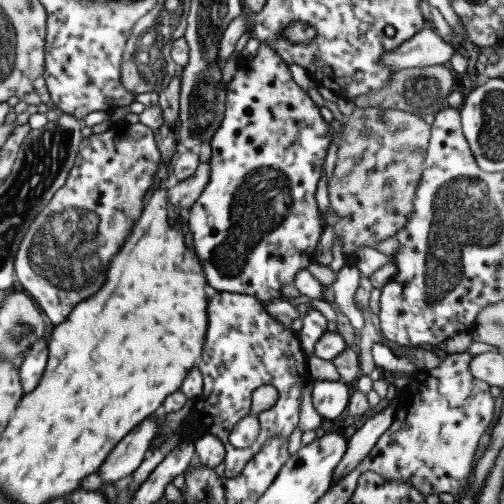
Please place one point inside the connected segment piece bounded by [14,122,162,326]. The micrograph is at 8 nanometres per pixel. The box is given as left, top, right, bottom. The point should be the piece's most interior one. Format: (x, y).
(62, 259)

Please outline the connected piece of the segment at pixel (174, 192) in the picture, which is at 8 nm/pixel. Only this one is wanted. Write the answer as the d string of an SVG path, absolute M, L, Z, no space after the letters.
M202 162L192 176L179 181L172 188L168 188L168 202L174 206L189 210L198 200L198 196L204 192L204 188L210 182L210 163Z

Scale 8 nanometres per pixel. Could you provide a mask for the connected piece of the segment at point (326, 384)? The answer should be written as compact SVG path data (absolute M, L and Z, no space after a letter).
M315 380L312 390L314 407L322 418L335 419L340 416L350 403L350 388L340 381Z

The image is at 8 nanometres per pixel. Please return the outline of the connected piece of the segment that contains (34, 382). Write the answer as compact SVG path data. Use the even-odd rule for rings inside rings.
M40 337L23 356L19 373L22 382L23 392L29 394L40 383L42 373L45 371L49 358L49 342L46 338Z

